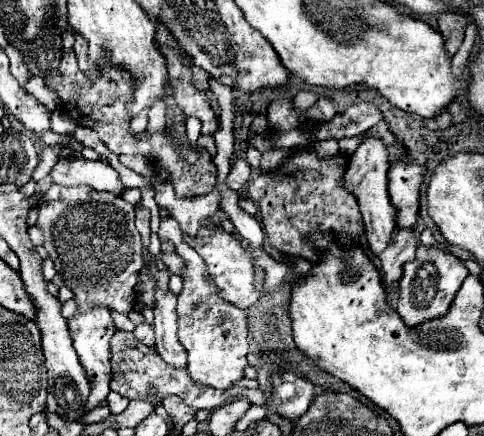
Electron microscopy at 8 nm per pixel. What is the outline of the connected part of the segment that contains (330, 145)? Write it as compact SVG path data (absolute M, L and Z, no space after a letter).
M334 139L318 141L312 145L321 158L328 158L339 152L338 141Z

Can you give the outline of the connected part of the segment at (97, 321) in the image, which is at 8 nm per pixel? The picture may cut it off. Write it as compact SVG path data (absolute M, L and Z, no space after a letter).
M94 306L86 312L80 312L76 316L72 316L68 320L68 328L70 328L70 334L72 334L72 340L74 340L74 348L76 348L76 354L80 358L80 364L84 366L86 374L88 374L88 380L92 384L92 392L88 396L88 410L94 408L100 400L106 400L108 392L110 392L110 378L108 376L108 356L110 356L110 338L114 336L116 328L114 328L114 322L110 318L110 310L104 308L104 306Z

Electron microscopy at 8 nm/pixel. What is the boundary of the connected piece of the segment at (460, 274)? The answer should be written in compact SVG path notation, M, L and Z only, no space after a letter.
M418 246L418 256L414 262L406 262L402 268L402 278L398 282L398 314L402 316L404 324L420 324L420 320L430 320L432 316L440 316L448 312L450 300L456 296L460 284L468 276L466 266L462 260L458 260L452 254L442 252L440 248L434 246Z

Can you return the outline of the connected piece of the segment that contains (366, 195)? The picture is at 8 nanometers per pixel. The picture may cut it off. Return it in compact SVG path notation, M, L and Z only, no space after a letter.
M364 134L362 142L358 144L356 152L350 156L350 164L346 168L346 188L356 196L358 204L360 204L360 212L362 212L362 220L366 226L366 242L368 242L368 250L372 260L376 262L378 256L382 254L382 250L386 250L392 244L392 232L396 228L396 208L392 206L390 198L388 198L388 150L386 144L378 138L378 136L368 136Z

